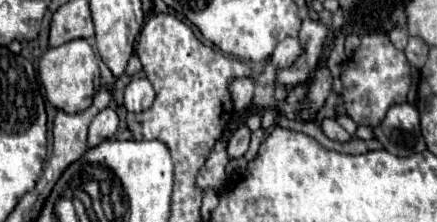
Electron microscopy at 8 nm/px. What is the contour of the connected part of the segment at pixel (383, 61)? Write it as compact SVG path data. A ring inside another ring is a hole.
M372 33L372 35L362 37L360 47L356 49L356 61L352 55L342 75L342 83L344 83L342 99L344 99L348 115L358 125L376 127L384 119L390 105L406 101L406 93L410 89L410 65L404 53L394 49L388 35Z

